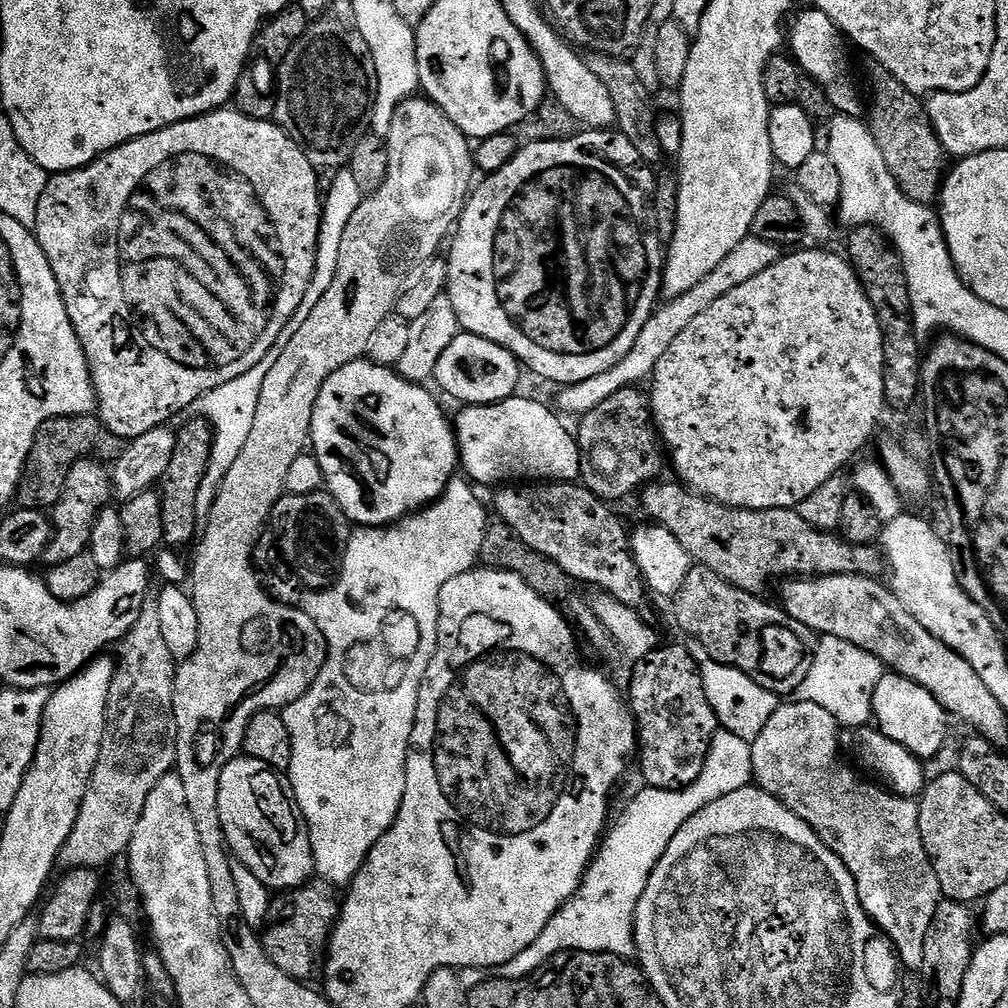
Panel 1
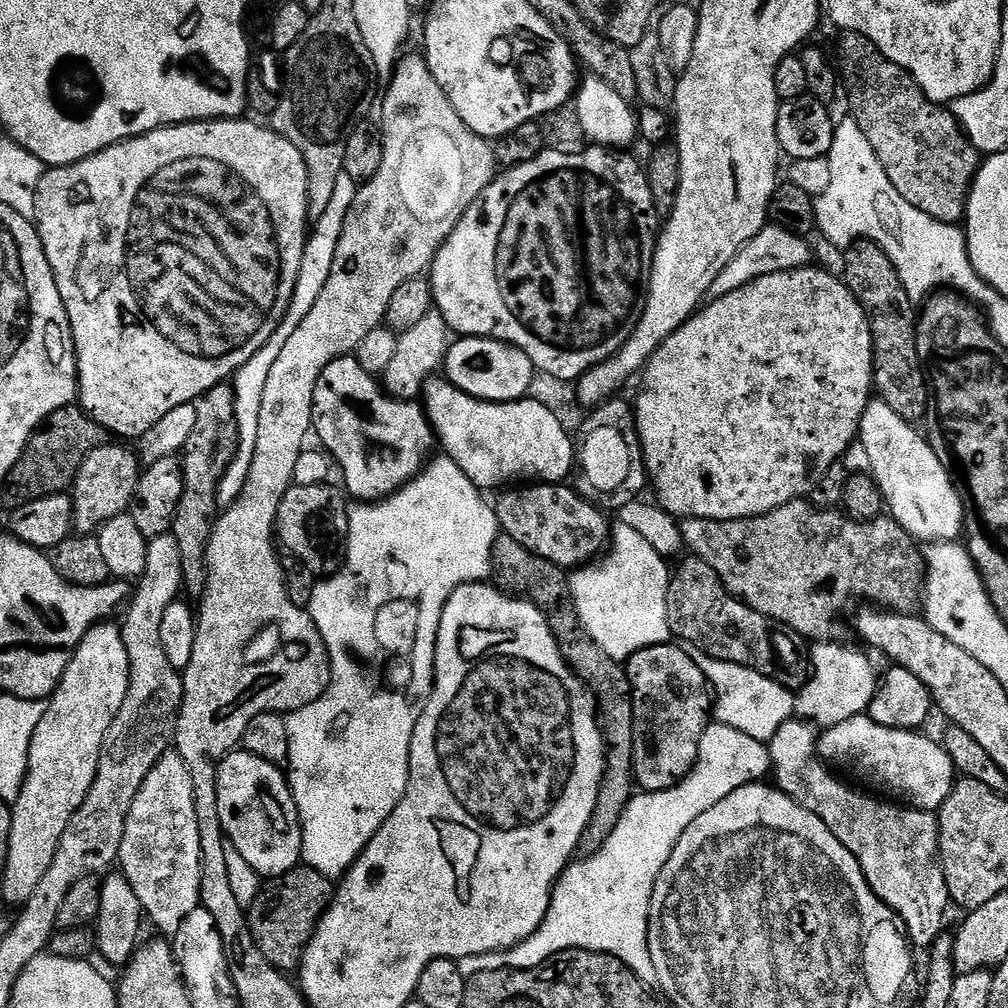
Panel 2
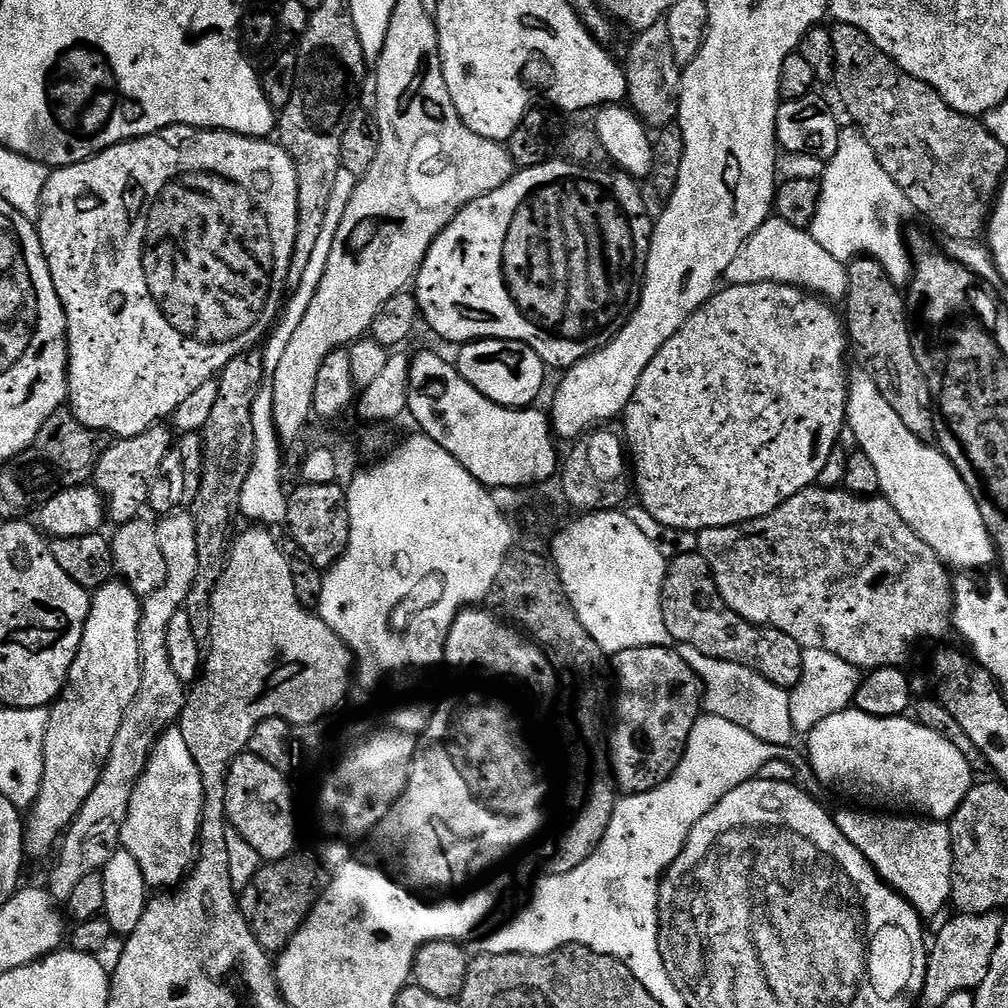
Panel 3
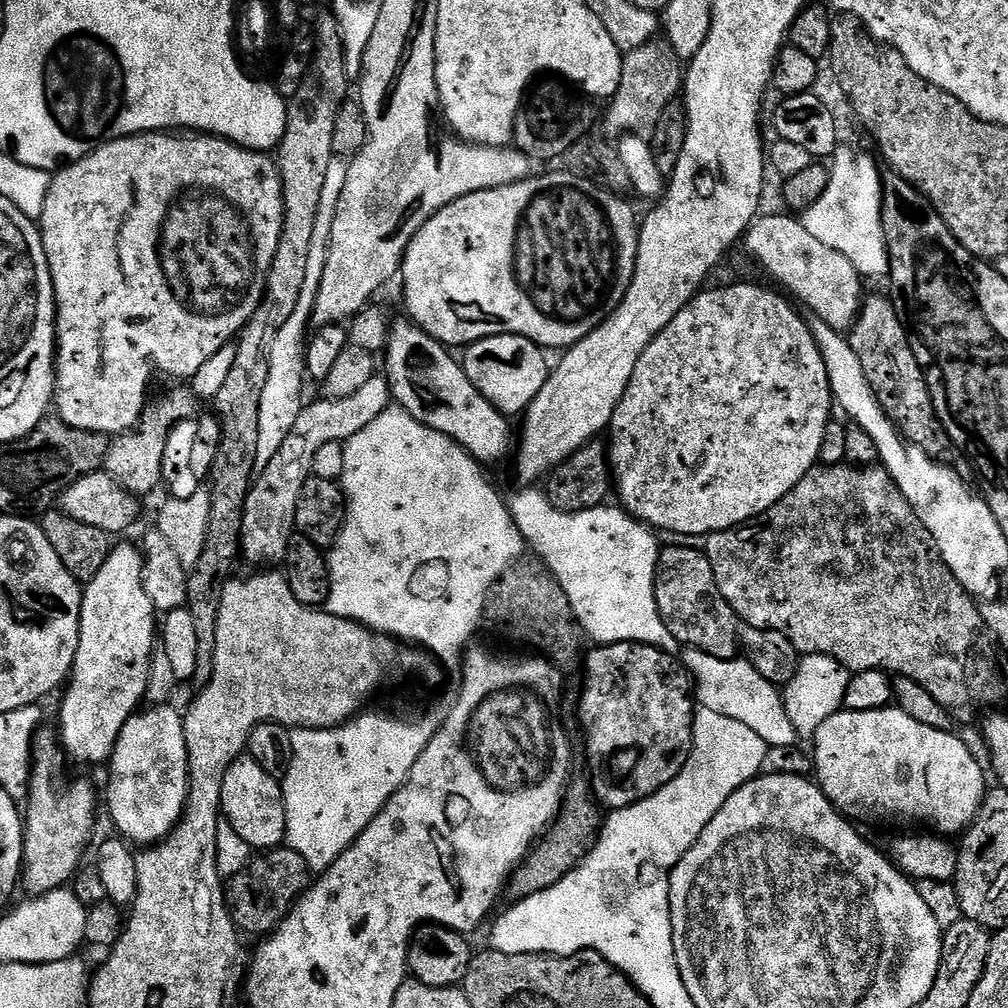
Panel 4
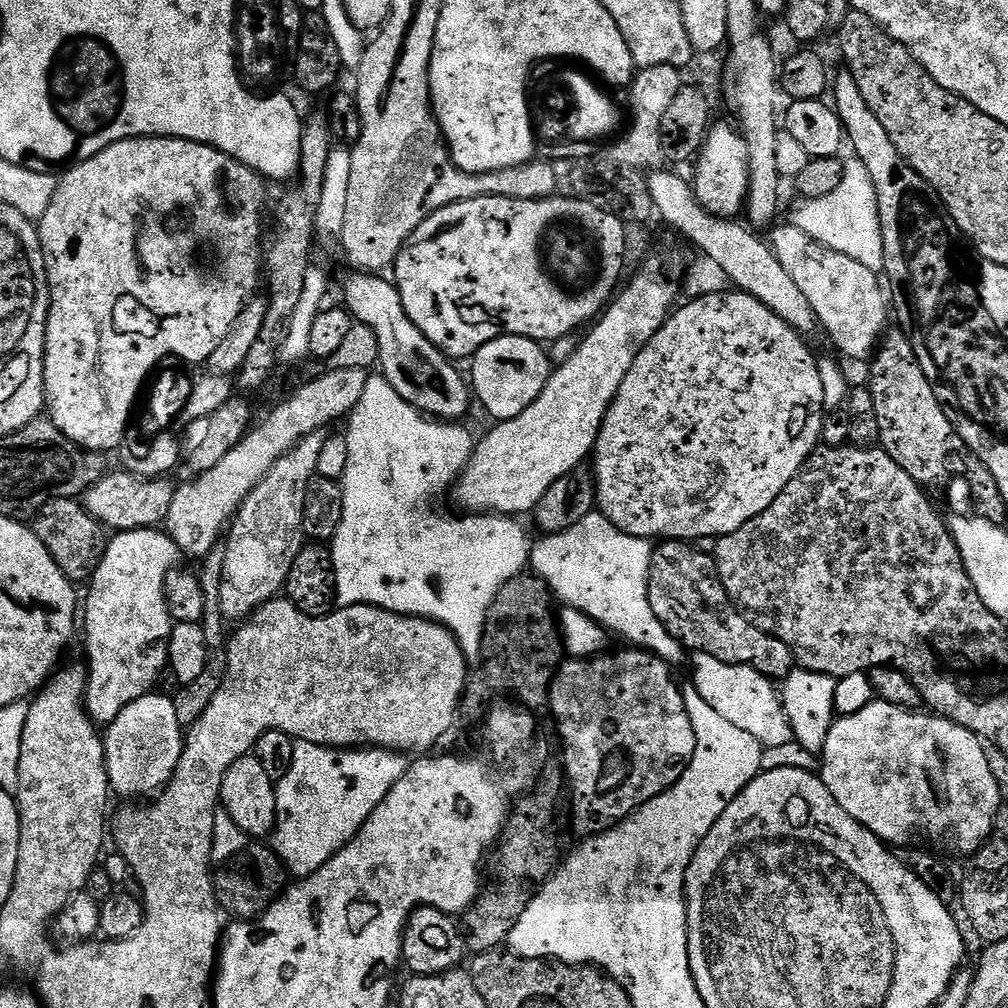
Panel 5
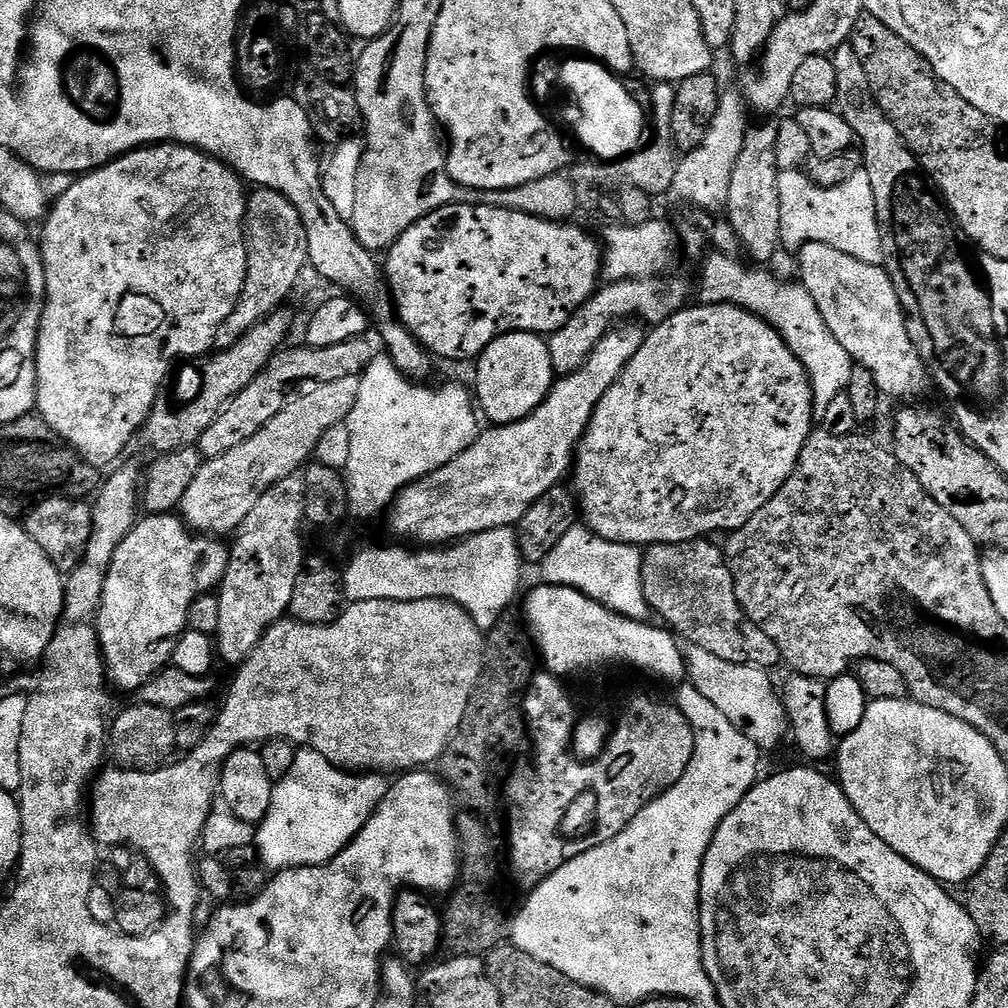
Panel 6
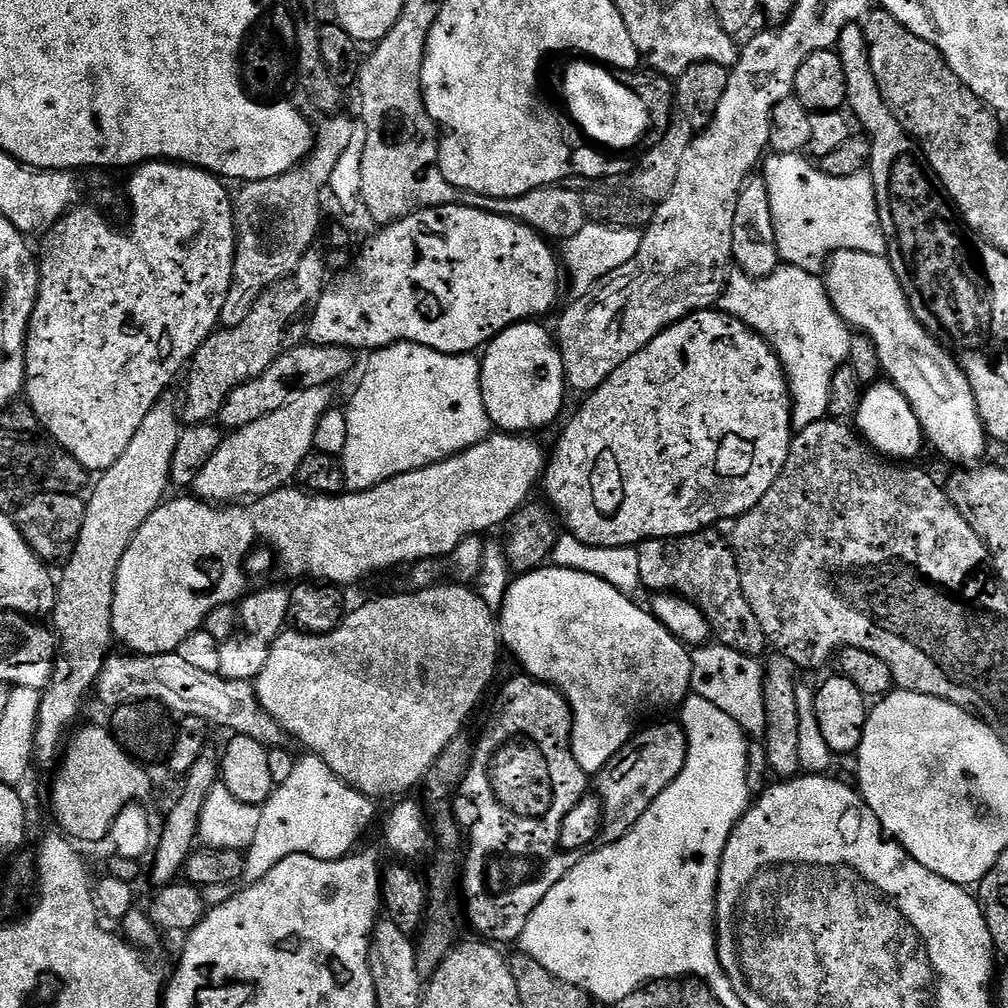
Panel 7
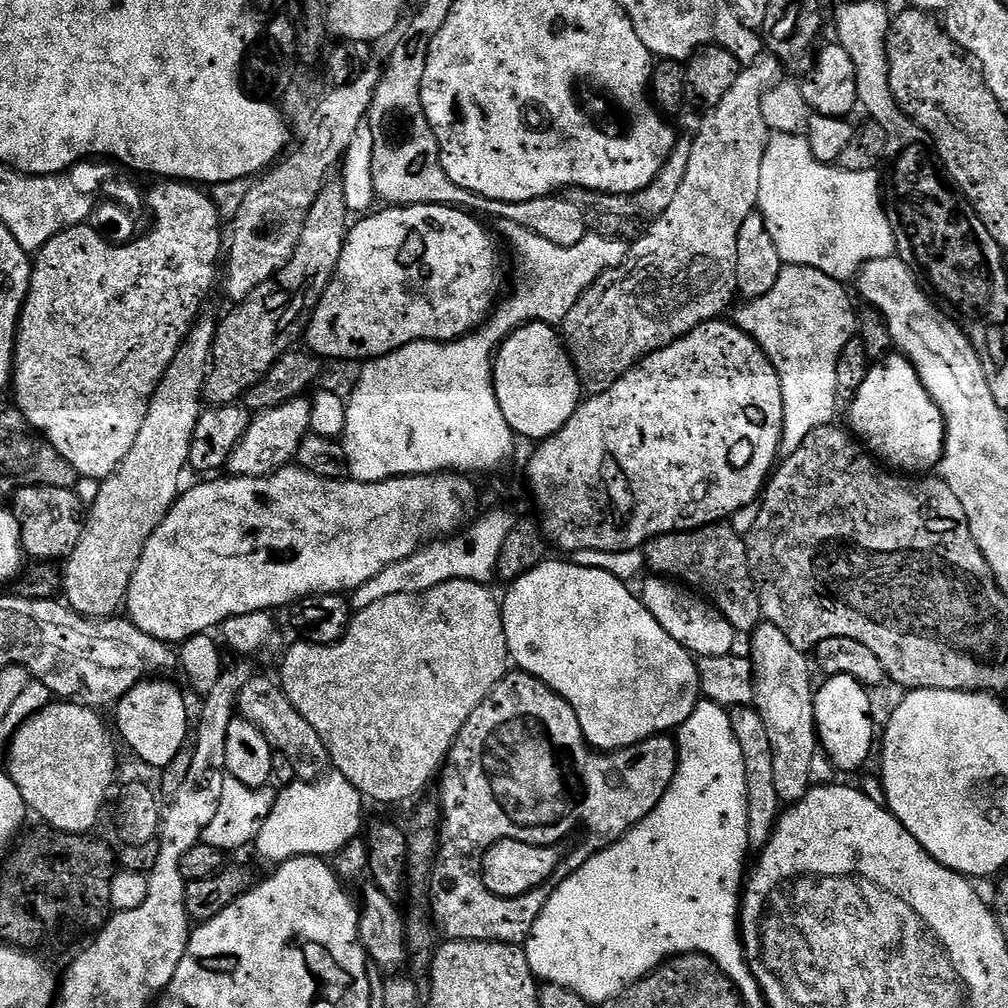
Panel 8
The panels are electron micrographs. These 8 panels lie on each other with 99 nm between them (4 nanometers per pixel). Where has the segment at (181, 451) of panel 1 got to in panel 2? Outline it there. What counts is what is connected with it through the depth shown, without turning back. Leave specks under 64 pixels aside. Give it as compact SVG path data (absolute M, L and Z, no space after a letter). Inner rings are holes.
M231 383L214 386L195 401L197 421L182 453L184 466L184 489L178 502L178 510L172 519L170 535L182 550L184 588L193 598L204 591L204 578L208 562L208 543L212 537L212 526L218 519L218 497L216 491L226 470L236 459L236 447L240 445L238 422L236 421L236 394Z

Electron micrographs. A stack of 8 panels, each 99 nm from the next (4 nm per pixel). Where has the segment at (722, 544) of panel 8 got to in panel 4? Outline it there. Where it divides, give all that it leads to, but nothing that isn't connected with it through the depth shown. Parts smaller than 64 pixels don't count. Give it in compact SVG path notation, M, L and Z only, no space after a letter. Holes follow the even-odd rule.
M667 548L660 554L660 561L656 563L656 601L661 618L666 622L670 634L685 649L696 648L714 658L724 660L745 660L762 676L775 686L785 686L794 678L802 659L802 653L796 649L794 642L777 632L767 632L755 628L745 622L722 598L722 590L718 590L718 582L714 582L714 570L710 566L707 555L696 548Z

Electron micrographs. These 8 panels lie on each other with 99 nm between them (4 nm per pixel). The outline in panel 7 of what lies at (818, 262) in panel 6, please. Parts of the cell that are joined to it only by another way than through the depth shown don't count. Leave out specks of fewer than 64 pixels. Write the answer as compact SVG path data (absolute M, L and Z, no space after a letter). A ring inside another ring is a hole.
M858 250L833 252L822 279L830 302L848 327L876 343L883 375L904 392L916 411L927 443L933 444L956 466L979 465L990 445L990 437L976 411L969 377L967 380L963 370L950 357L944 356L941 345L916 321L887 255L875 256ZM912 355L924 363L925 372L920 377L904 376L904 359Z

